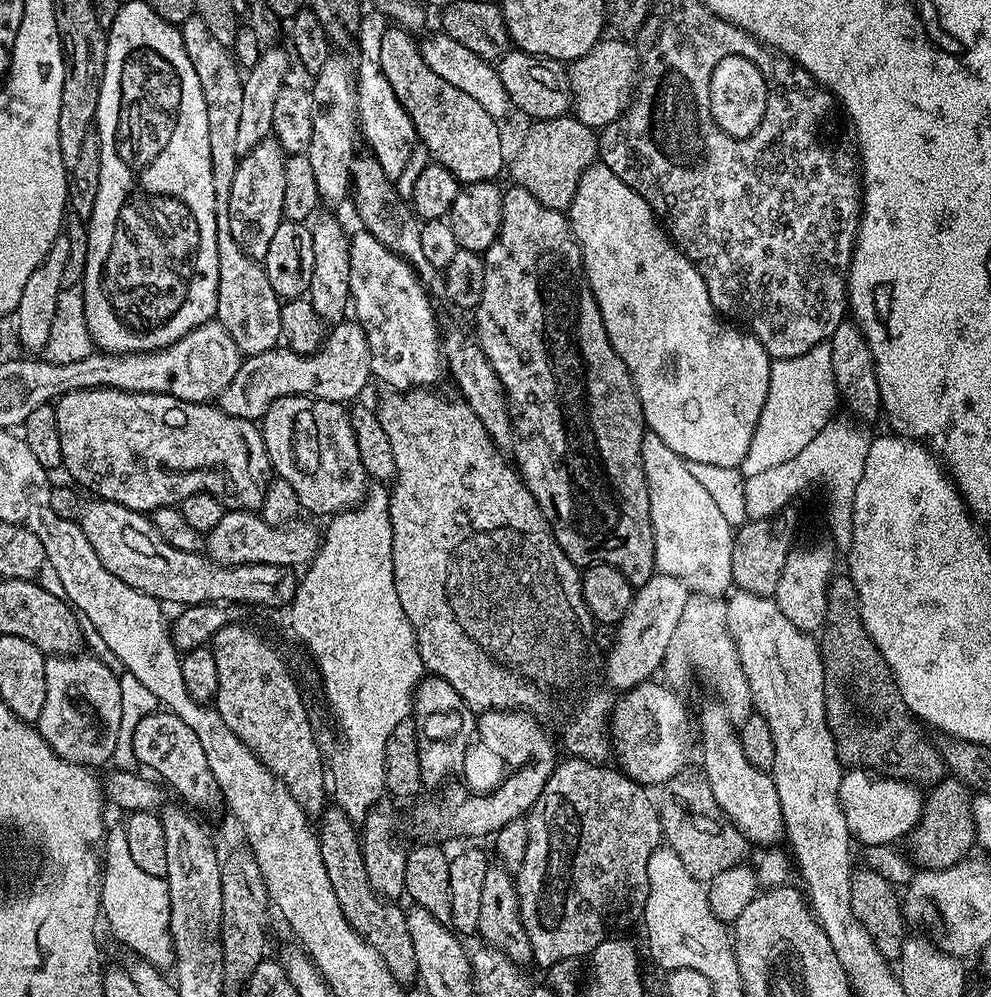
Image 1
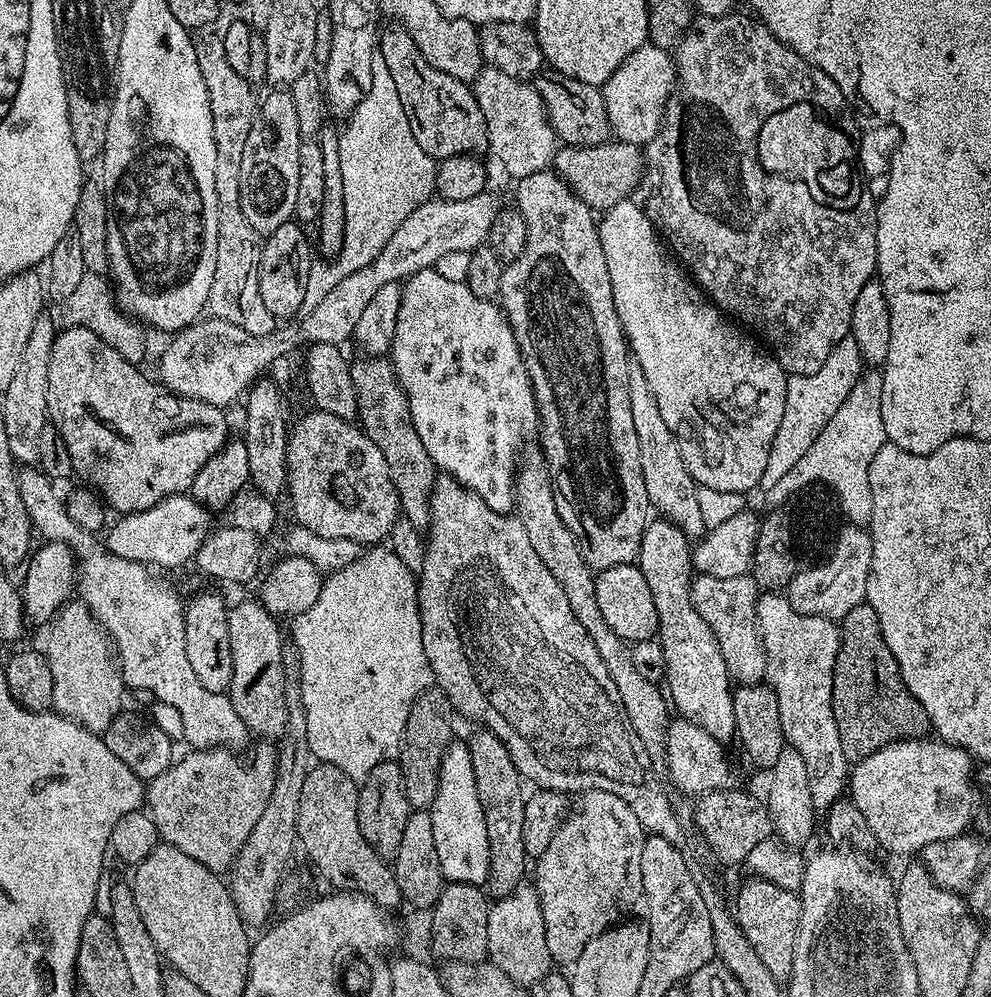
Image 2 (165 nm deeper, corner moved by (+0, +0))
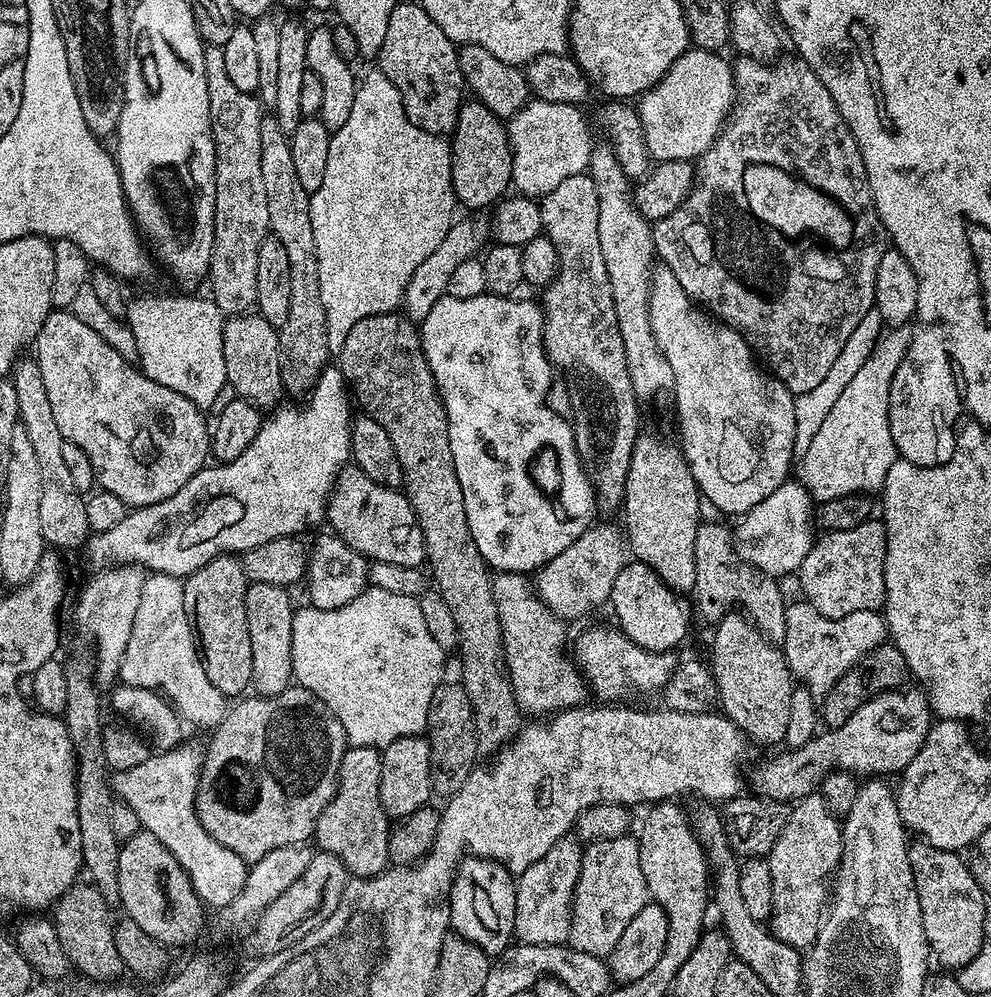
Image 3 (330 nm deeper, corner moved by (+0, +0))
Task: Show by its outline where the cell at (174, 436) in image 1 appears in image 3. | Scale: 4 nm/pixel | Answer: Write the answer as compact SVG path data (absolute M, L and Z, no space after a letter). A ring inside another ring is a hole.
M53 310L48 315L42 330L38 330L36 335L35 348L34 358L38 362L38 370L42 370L46 395L50 398L54 419L58 421L58 430L62 430L64 440L74 442L74 446L82 446L86 458L90 458L90 466L96 475L96 484L103 491L120 498L129 509L154 506L158 502L178 494L178 490L182 490L182 486L186 486L186 482L190 482L190 478L194 478L194 474L198 474L201 468L205 467L207 460L204 459L209 459L210 456L210 424L209 421L204 421L205 413L197 408L194 402L182 398L182 394L145 376L133 361L122 358L122 354L118 354L118 350L114 350L114 346L110 346L110 342L106 342L106 338L102 338L102 334L90 330L90 326L86 326L86 322L78 322L78 318L74 318L74 314L70 310Z

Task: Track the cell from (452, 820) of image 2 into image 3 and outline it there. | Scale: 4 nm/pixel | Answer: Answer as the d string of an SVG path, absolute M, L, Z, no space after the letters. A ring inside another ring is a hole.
M465 855L456 868L450 890L451 931L474 942L474 946L495 958L513 943L515 909L516 880L513 873L496 860Z

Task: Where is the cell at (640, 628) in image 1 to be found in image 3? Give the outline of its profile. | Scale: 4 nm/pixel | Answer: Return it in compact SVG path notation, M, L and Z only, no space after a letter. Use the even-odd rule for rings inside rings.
M789 478L774 494L762 498L758 506L743 513L734 524L734 543L736 552L746 562L768 576L781 578L799 573L806 554L810 554L814 543L814 499L799 482Z

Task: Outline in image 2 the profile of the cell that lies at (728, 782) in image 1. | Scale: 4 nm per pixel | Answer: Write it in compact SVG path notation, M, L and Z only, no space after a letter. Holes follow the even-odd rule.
M656 518L642 534L638 566L646 578L646 586L650 586L650 594L654 594L658 610L658 639L664 651L664 680L671 707L675 711L677 708L680 711L677 713L694 726L702 726L710 738L728 742L736 735L733 689L728 688L730 677L718 638L714 638L714 630L706 626L702 614L694 610L692 549L690 537L678 530L678 526Z

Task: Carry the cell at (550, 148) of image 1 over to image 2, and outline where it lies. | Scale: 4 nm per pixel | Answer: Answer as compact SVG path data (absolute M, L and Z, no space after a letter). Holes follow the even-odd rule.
M612 138L598 146L561 147L554 157L554 171L568 183L574 194L578 194L578 198L582 198L582 202L586 202L586 206L603 214L639 189L645 163L643 151L637 145Z

